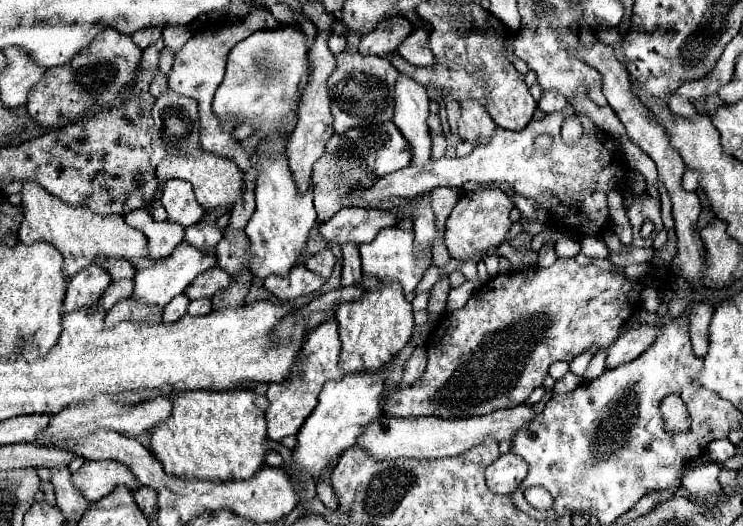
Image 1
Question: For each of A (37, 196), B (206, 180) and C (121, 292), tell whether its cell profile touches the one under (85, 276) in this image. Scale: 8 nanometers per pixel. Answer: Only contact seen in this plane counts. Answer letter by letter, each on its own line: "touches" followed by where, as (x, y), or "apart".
A: touches (81, 270)
B: apart
C: touches (102, 293)

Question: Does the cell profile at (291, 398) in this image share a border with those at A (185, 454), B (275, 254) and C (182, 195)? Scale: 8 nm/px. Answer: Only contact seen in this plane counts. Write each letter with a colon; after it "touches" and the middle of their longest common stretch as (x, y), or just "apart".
A: touches (265, 417)
B: apart
C: apart

